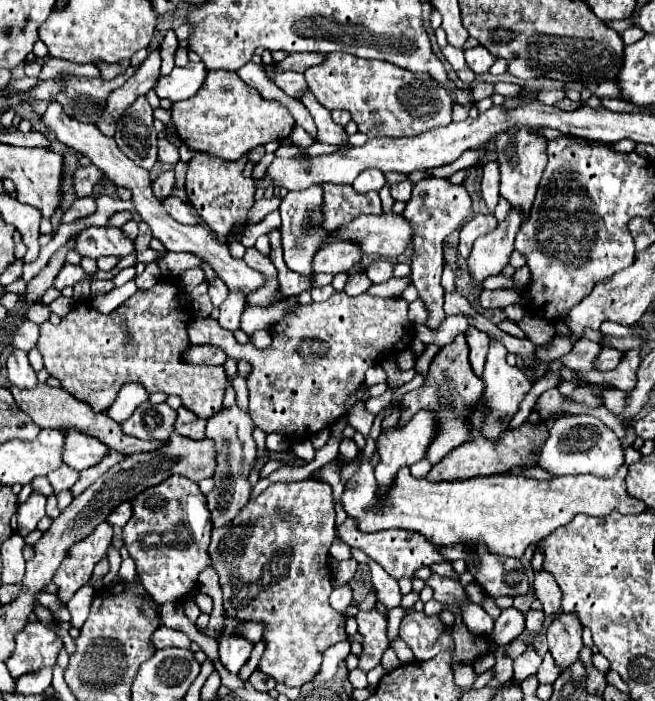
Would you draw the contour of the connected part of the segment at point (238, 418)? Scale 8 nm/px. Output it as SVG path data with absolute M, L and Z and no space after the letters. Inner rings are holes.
M233 405L231 411L219 411L211 419L207 419L205 435L213 439L217 447L217 471L213 475L215 489L207 495L207 507L211 511L215 529L227 525L227 521L231 521L231 517L235 517L235 513L239 513L239 509L243 509L243 505L247 505L249 501L251 485L247 481L247 475L257 457L257 447L251 433L253 433L251 417L237 405Z

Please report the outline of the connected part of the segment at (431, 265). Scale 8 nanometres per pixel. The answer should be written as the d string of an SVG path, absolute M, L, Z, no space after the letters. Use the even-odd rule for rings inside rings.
M427 177L415 183L411 201L403 215L413 225L413 263L411 263L411 283L419 291L421 301L429 309L427 327L435 329L443 319L443 287L441 287L441 271L443 271L443 239L461 227L461 223L471 213L471 195L463 187L463 183L451 183L449 179Z

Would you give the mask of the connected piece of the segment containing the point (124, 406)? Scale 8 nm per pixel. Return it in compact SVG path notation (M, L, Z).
M127 383L127 385L121 387L115 403L107 409L107 415L111 419L115 419L117 423L121 423L127 417L131 417L135 407L139 407L143 401L147 401L147 397L149 397L149 393L143 389L143 385Z

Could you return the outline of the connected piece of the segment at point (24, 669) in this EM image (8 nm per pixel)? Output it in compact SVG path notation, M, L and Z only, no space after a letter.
M41 621L29 622L23 631L15 635L17 647L7 659L7 669L13 679L39 671L41 667L53 667L63 641L53 633L53 629Z

